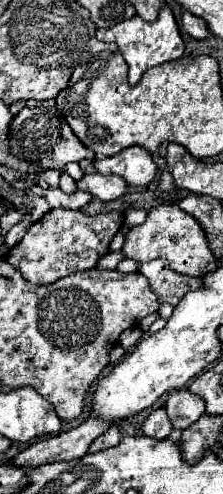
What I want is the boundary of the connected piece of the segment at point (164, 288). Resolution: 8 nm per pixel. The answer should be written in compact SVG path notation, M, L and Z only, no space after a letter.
M156 259L156 261L140 265L140 273L148 277L150 285L154 287L154 291L160 297L160 303L178 305L180 299L188 291L194 291L194 289L202 287L202 279L200 277L180 275L180 273L172 271L164 259Z

